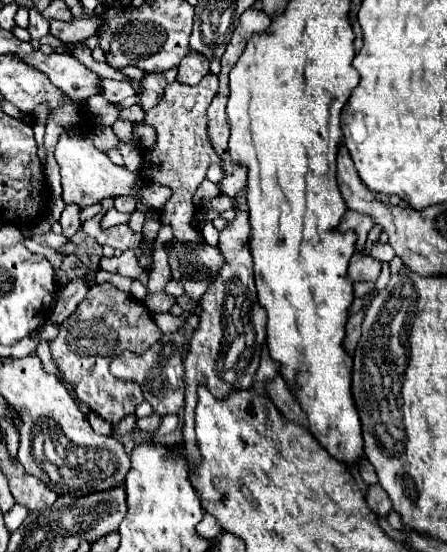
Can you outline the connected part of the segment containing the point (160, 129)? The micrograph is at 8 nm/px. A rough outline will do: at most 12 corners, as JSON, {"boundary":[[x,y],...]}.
{"boundary":[[218,77],[170,83],[144,121],[158,141],[142,177],[172,189],[160,221],[204,241],[192,195],[220,157],[206,137]]}

